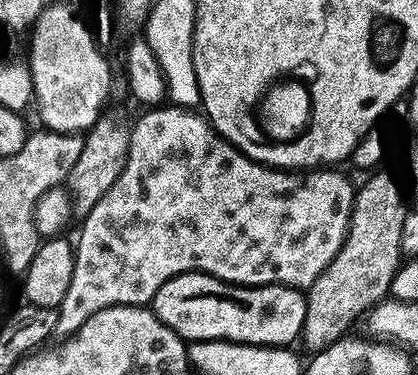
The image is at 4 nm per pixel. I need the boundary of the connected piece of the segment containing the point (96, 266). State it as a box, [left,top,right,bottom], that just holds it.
[55,104,355,339]

